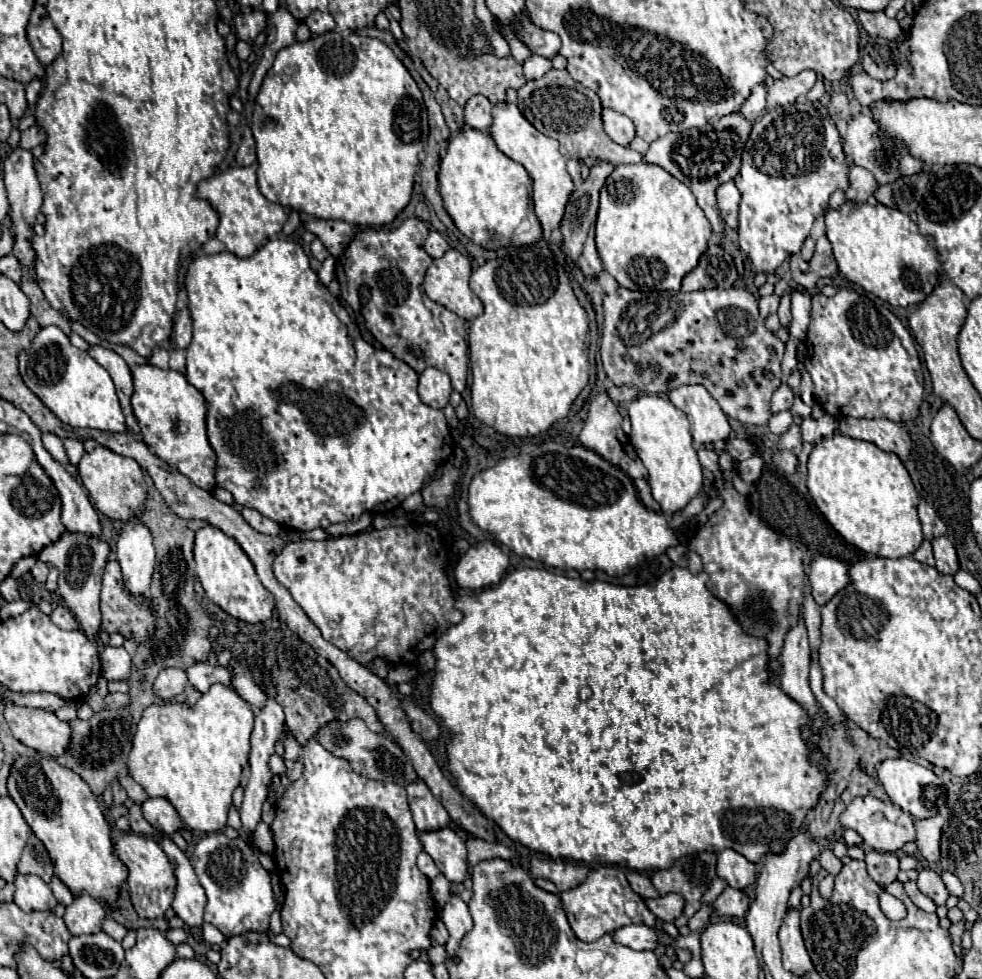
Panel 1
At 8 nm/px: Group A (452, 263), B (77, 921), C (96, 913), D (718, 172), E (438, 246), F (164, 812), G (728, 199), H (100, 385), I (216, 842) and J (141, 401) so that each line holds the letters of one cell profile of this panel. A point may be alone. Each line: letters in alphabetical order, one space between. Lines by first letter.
A
B C
D
E
F
G
H
I
J

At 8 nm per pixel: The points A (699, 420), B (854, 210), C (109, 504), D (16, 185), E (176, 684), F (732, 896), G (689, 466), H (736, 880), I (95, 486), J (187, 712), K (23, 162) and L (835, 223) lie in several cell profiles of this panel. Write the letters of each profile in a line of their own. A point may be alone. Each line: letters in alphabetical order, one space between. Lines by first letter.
A
B L
C I
D K
E
F
G
H
J

